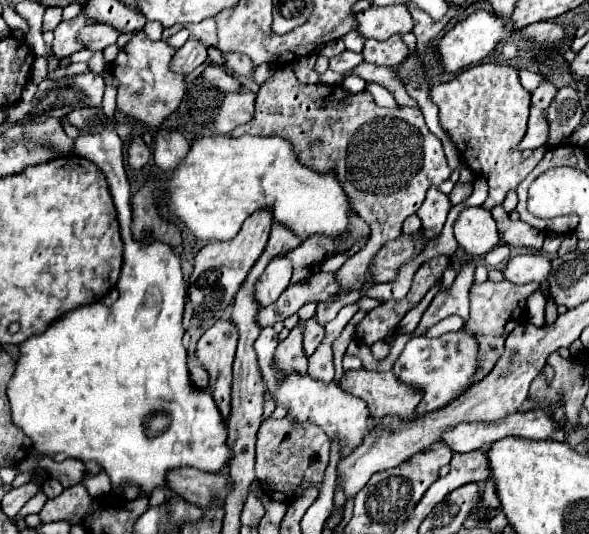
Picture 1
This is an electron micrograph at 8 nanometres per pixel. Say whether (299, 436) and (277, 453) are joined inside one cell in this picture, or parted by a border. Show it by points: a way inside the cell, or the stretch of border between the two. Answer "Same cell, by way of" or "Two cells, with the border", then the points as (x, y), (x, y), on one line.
Same cell, by way of (287, 444)

